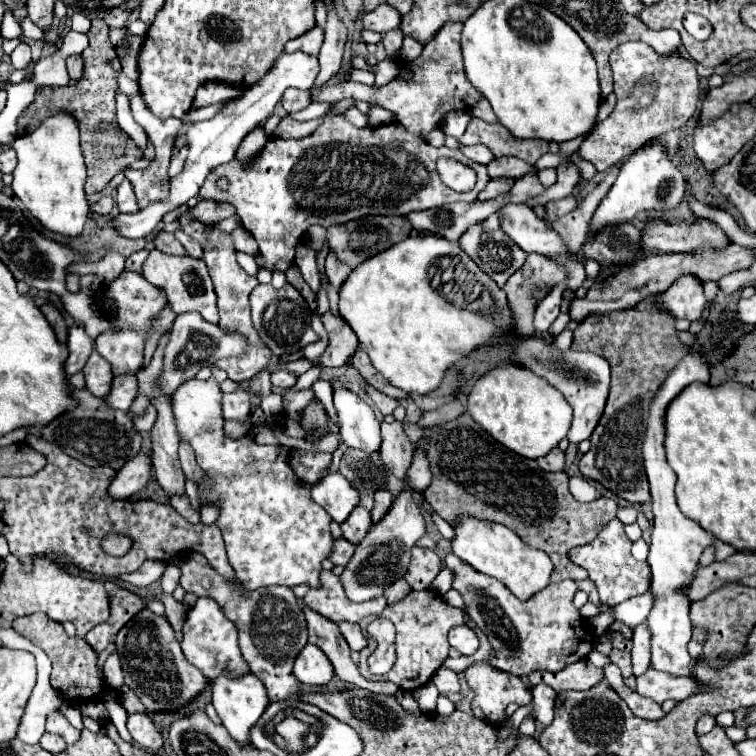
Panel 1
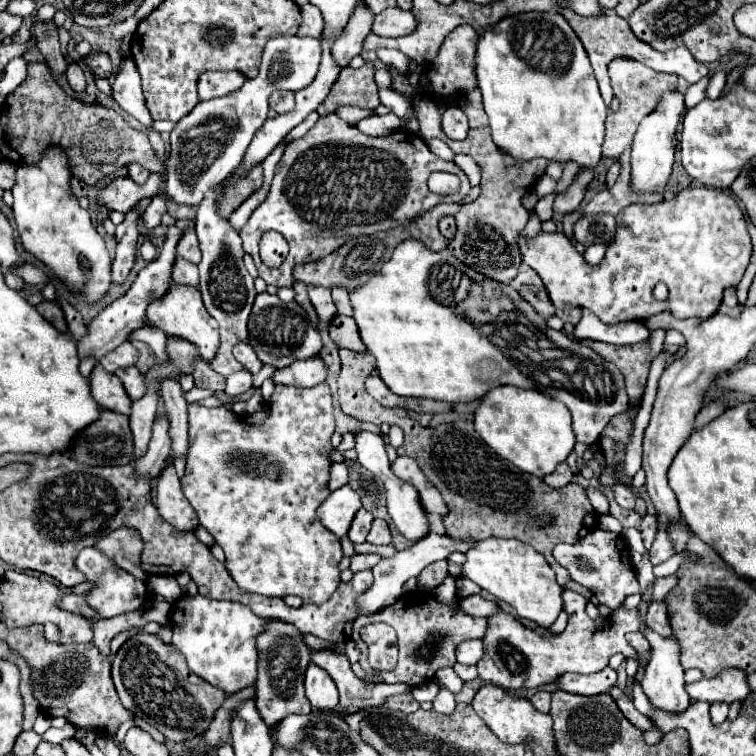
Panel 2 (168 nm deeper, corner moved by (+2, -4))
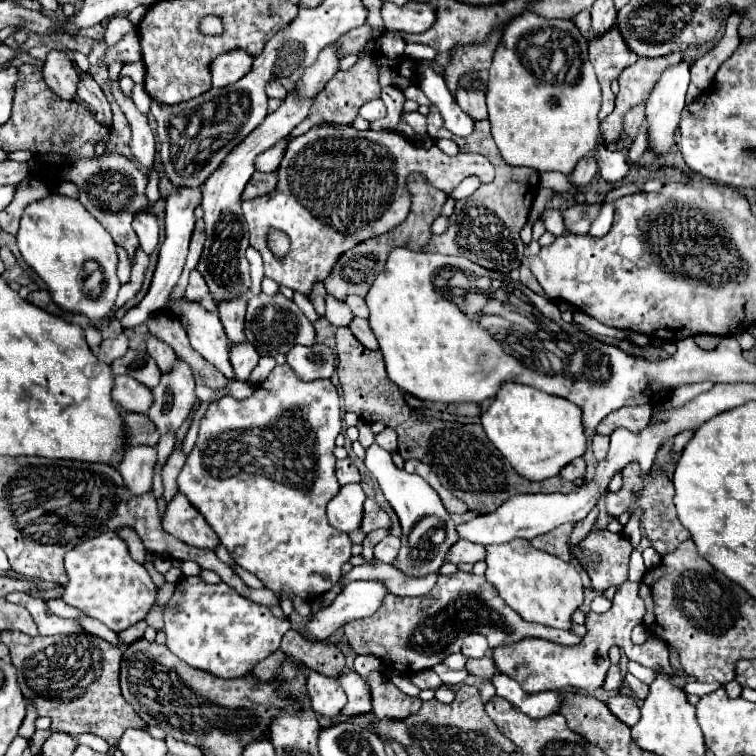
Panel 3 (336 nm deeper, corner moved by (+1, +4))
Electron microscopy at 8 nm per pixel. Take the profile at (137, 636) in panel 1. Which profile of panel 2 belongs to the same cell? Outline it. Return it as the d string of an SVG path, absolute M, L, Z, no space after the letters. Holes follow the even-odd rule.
M146 632L130 638L112 656L112 678L122 706L160 730L170 742L188 742L204 734L226 698L226 692L190 672L178 648Z

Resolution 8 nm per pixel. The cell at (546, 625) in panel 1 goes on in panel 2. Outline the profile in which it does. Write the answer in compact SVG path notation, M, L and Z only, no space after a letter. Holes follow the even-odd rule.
M566 590L564 592L564 612L570 614L570 622L566 626L566 630L558 636L550 636L550 638L542 638L538 634L534 634L532 630L528 630L526 626L522 626L512 614L500 610L496 616L492 616L488 620L488 632L484 636L484 658L478 662L478 674L482 680L486 682L494 682L496 686L502 686L506 690L520 690L520 688L540 688L544 684L554 684L564 672L576 672L576 674L594 674L600 672L608 666L608 660L612 654L620 652L624 654L624 658L632 658L636 660L642 668L646 668L648 660L650 660L650 652L646 654L638 654L628 642L626 642L626 634L628 632L638 632L640 630L640 618L638 618L638 608L626 608L624 604L620 604L620 608L616 608L608 618L602 620L594 620L586 614L586 600L584 596L580 596L578 592Z

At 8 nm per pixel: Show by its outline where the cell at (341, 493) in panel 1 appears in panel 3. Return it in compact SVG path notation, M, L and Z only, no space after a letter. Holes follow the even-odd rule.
M361 484L341 486L339 494L333 496L327 504L329 524L347 534L357 530L361 526L363 502L365 502L365 492L363 492Z

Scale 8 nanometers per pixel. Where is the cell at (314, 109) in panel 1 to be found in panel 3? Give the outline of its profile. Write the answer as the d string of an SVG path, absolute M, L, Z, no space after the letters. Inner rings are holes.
M371 100L371 102L365 102L359 110L359 116L363 116L365 120L377 120L377 118L383 118L387 114L387 108L381 100Z

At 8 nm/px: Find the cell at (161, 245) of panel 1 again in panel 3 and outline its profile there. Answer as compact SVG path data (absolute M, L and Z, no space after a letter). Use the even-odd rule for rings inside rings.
M193 270L193 272L189 274L189 284L187 284L185 298L193 300L193 302L199 302L199 304L205 306L205 310L209 310L209 312L217 312L217 304L215 304L213 296L211 296L211 292L209 292L209 288L207 288L203 276L201 276L197 270Z

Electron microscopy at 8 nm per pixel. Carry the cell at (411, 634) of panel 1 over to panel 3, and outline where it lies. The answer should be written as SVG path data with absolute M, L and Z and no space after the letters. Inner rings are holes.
M457 572L453 576L439 576L435 588L429 592L429 598L433 598L431 606L421 610L423 598L389 594L373 616L345 624L343 630L353 652L373 654L385 666L405 676L413 676L415 672L441 664L445 656L457 654L461 650L463 638L473 632L483 634L489 642L489 648L495 648L497 644L509 644L525 636L545 638L565 646L579 644L581 640L569 630L555 630L549 626L525 622L517 612L513 612L497 596L497 590L485 580L485 576L475 576L473 572Z

